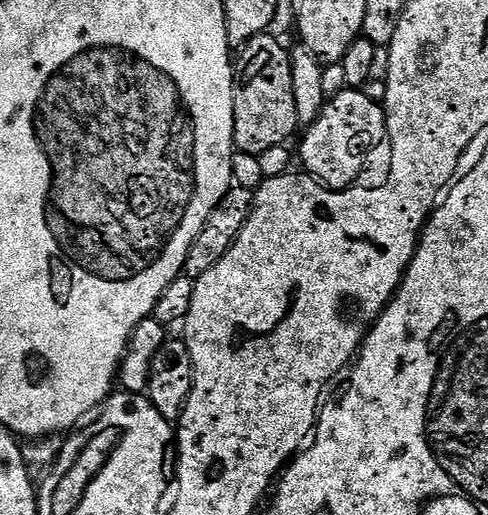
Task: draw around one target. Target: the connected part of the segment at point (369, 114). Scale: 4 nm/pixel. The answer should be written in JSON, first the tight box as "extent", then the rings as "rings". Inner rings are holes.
{"extent":[298,87,386,191],"rings":[[[346,87],[338,95],[327,98],[324,109],[313,125],[303,130],[300,141],[298,161],[304,164],[303,172],[316,178],[317,182],[332,191],[346,191],[346,183],[356,175],[362,153],[378,143],[386,127],[386,115],[383,105],[374,103],[374,99],[366,99],[359,88]]]}

